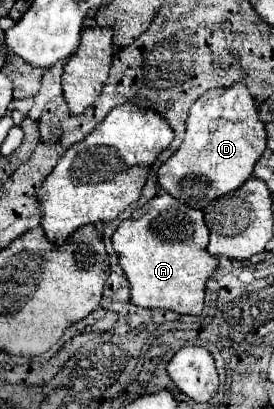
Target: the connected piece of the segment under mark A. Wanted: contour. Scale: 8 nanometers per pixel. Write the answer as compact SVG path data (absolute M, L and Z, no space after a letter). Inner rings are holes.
M161 194L123 220L111 240L129 280L133 304L177 314L201 314L205 282L219 262L217 256L207 254L209 230L201 210L183 206L169 194Z

